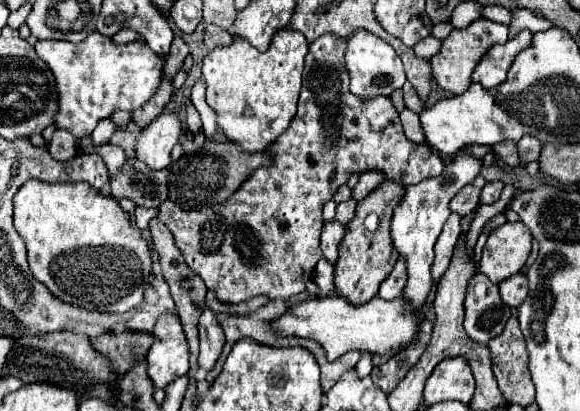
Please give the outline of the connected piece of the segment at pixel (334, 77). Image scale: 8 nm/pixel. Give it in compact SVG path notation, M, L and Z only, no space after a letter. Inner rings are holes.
M325 33L323 37L309 43L297 115L293 117L287 131L273 145L269 145L273 151L273 165L257 169L253 177L239 187L239 191L219 205L185 211L171 199L165 199L159 207L159 219L173 233L187 265L199 273L209 289L217 291L217 297L223 303L239 303L253 295L269 295L269 291L273 291L269 297L285 301L291 295L305 291L305 283L311 279L311 273L321 259L321 209L329 199L333 199L333 193L345 185L353 173L381 171L391 181L413 185L423 179L437 177L447 165L439 153L429 149L429 145L417 145L405 137L399 113L389 97L359 101L359 97L351 95L349 75L345 69L345 49L347 39L333 33Z

